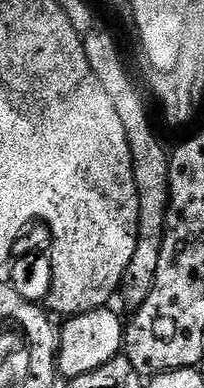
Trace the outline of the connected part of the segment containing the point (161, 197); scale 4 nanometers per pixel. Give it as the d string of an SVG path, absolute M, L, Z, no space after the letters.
M95 27L84 37L84 55L88 55L88 63L92 71L96 71L96 79L100 79L104 91L108 91L120 114L120 123L124 123L124 135L128 135L128 147L132 151L132 167L140 203L138 242L132 263L128 263L128 271L122 280L120 297L126 300L127 310L133 311L141 307L144 299L148 299L148 291L152 291L152 283L156 283L156 266L160 263L160 247L166 230L166 216L170 210L170 153L162 146L150 122L150 113L122 62L117 39L110 33L101 33L101 28Z

